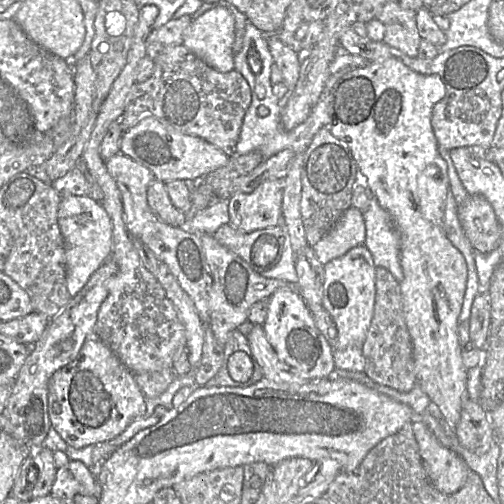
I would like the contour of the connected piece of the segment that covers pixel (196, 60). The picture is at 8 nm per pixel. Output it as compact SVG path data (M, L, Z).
M182 44L165 49L154 59L154 64L153 74L144 82L136 82L128 96L124 113L118 121L122 132L135 126L143 117L154 116L181 133L202 138L227 155L234 155L243 119L252 101L252 90L243 75L236 70L215 70Z

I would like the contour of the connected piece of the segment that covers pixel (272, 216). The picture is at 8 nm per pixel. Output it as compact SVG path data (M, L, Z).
M284 179L268 180L251 193L227 199L230 225L241 232L282 225Z

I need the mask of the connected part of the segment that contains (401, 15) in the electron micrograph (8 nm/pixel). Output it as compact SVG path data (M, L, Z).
M387 2L375 18L385 26L383 43L409 57L418 55L422 39L417 29L416 11L404 9L395 2Z

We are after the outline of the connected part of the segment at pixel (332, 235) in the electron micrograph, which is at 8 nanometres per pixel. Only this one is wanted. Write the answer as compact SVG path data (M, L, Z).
M350 207L313 248L319 261L325 265L343 256L350 249L364 245L365 237L366 228L362 211Z

